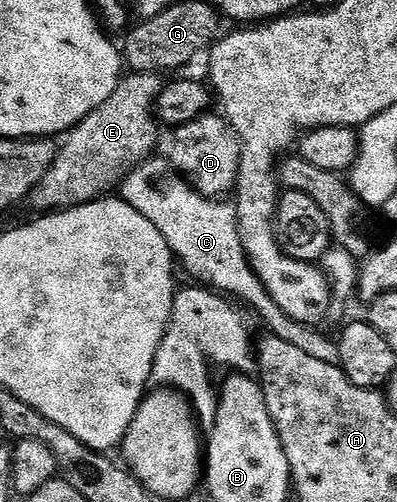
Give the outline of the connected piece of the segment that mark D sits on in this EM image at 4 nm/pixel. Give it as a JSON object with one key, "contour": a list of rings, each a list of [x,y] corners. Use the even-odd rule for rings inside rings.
{"contour":[[[203,114],[196,117],[192,122],[173,129],[174,141],[170,144],[168,160],[173,165],[174,171],[185,177],[187,183],[202,197],[222,198],[225,192],[235,187],[238,182],[238,167],[242,164],[242,145],[238,143],[238,136],[232,130],[226,117],[221,114]]]}

